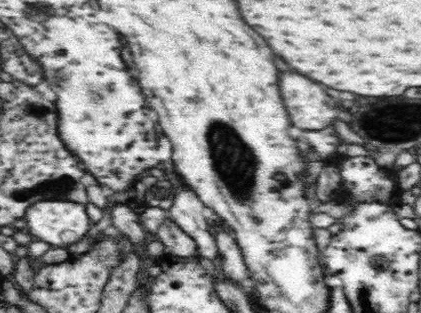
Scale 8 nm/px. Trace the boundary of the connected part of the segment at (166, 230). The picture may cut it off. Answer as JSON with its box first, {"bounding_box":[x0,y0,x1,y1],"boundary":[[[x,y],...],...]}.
{"bounding_box":[157,221,199,261],"boundary":[[[167,221],[157,230],[157,237],[165,245],[165,253],[170,256],[187,257],[199,261],[198,247],[196,241],[187,235],[174,222]]]}

